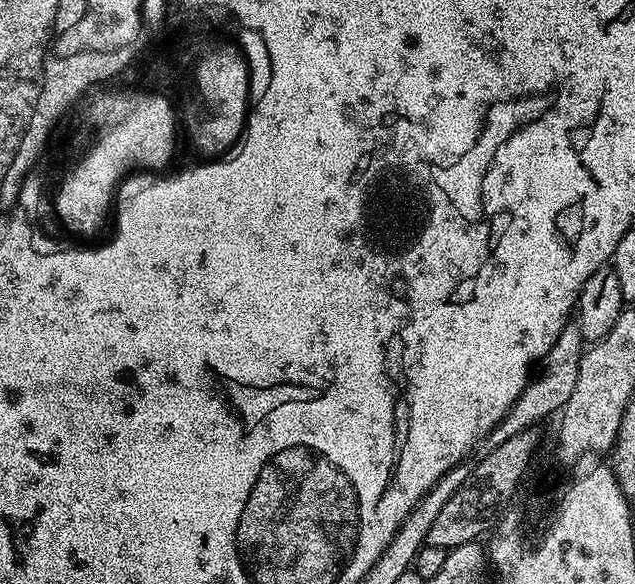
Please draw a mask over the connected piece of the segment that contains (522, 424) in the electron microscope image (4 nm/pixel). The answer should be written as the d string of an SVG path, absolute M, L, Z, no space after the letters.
M567 324L560 332L556 344L543 356L540 369L526 383L524 392L508 408L501 422L498 422L484 436L486 450L495 450L504 440L511 439L520 432L535 427L549 414L557 415L568 404L568 396L572 396L576 388L576 372L580 368L580 360L584 353L584 339L577 325Z

